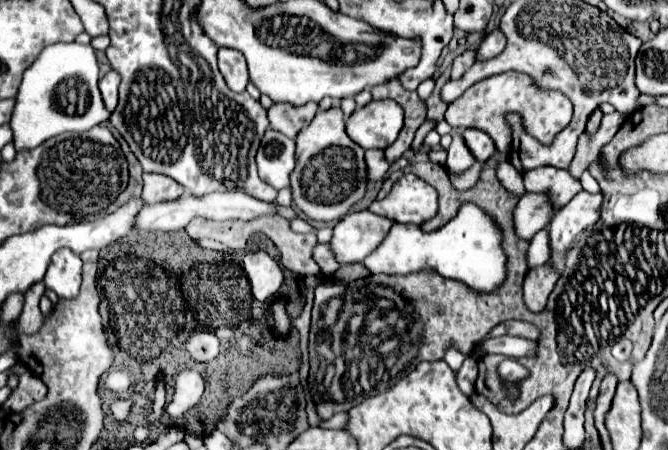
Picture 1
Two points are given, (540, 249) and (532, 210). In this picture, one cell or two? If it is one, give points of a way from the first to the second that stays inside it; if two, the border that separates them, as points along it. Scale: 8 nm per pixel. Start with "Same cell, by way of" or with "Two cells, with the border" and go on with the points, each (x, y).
Two cells, with the border (530, 241), (541, 230), (543, 230), (543, 228), (548, 227)

